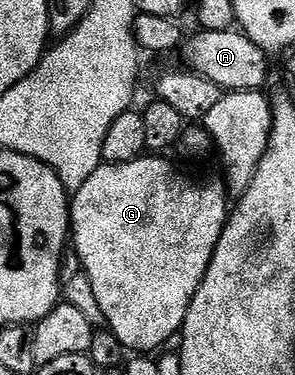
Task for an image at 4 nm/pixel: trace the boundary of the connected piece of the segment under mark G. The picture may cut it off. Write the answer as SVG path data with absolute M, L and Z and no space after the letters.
M142 157L135 161L126 163L106 163L101 166L83 181L81 188L75 192L71 199L69 208L69 221L71 224L71 247L77 250L81 258L83 274L91 281L91 289L95 289L95 298L99 300L99 309L103 309L108 330L123 341L123 345L133 353L153 353L156 347L161 347L169 338L176 336L181 330L187 317L187 309L207 273L210 261L213 260L215 249L219 245L219 237L225 232L225 224L229 222L231 214L231 199L227 194L226 184L219 183L181 183L177 171L165 160L165 157Z

